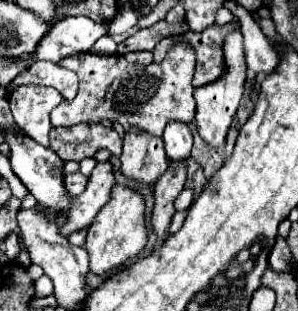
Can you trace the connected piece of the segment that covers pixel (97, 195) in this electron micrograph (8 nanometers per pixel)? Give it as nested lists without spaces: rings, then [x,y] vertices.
[[[110,161],[96,163],[96,167],[94,167],[94,171],[92,171],[92,175],[90,175],[90,181],[88,181],[86,191],[84,191],[80,197],[72,197],[72,205],[70,205],[68,217],[58,217],[58,215],[54,213],[54,217],[56,217],[56,221],[58,221],[58,227],[60,227],[60,233],[62,233],[64,237],[68,237],[70,233],[74,233],[74,231],[78,231],[78,229],[90,225],[92,219],[98,215],[98,211],[110,201],[110,191],[112,191],[112,187],[114,187],[112,163],[110,163]]]

